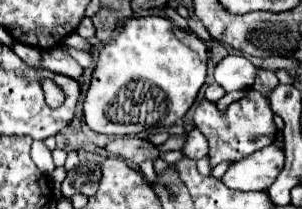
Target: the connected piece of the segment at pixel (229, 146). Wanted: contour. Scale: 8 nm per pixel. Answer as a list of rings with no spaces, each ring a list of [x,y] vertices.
[[[251,90],[245,98],[233,102],[225,115],[221,114],[215,103],[201,101],[193,116],[195,126],[201,130],[209,144],[211,164],[219,164],[221,160],[241,160],[253,154],[255,150],[269,146],[275,142],[275,122],[269,100],[259,92]]]

